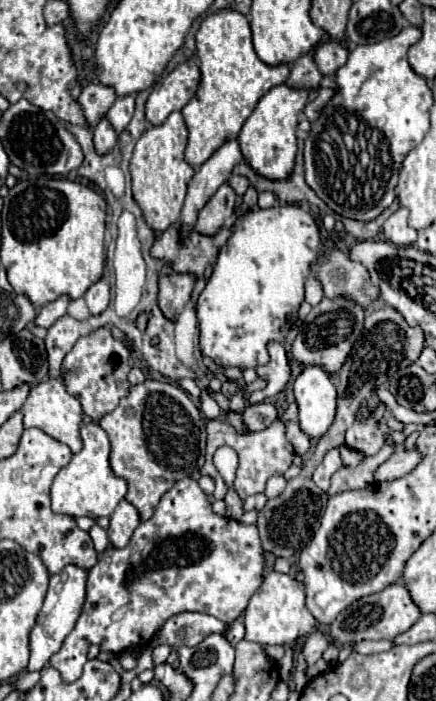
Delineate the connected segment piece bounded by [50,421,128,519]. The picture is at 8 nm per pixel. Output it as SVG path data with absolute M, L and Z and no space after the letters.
M84 423L80 429L84 447L76 455L72 455L70 463L62 467L62 471L56 475L52 483L52 511L64 513L70 517L82 517L88 515L92 519L96 517L110 517L116 509L116 505L124 499L128 491L126 479L120 479L110 469L110 441L106 431L96 423Z

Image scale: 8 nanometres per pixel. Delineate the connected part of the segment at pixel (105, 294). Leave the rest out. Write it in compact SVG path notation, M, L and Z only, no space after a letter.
M104 277L98 279L94 285L88 287L84 299L86 299L92 315L102 313L108 307L108 303L110 303L110 285L108 285L108 281Z

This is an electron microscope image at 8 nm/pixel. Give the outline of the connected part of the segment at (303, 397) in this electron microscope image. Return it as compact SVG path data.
M316 365L304 367L294 381L294 397L300 409L302 431L312 439L322 437L336 413L336 387L330 377Z

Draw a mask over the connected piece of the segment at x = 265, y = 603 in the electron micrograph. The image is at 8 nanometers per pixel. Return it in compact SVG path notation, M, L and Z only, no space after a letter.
M270 571L264 575L262 585L250 597L250 603L246 607L244 625L246 625L244 639L262 643L262 645L292 645L298 639L312 633L306 639L304 649L302 649L308 665L314 665L322 657L322 651L328 647L326 637L316 631L316 619L310 615L310 611L304 605L304 583L300 583L298 579L286 573Z

